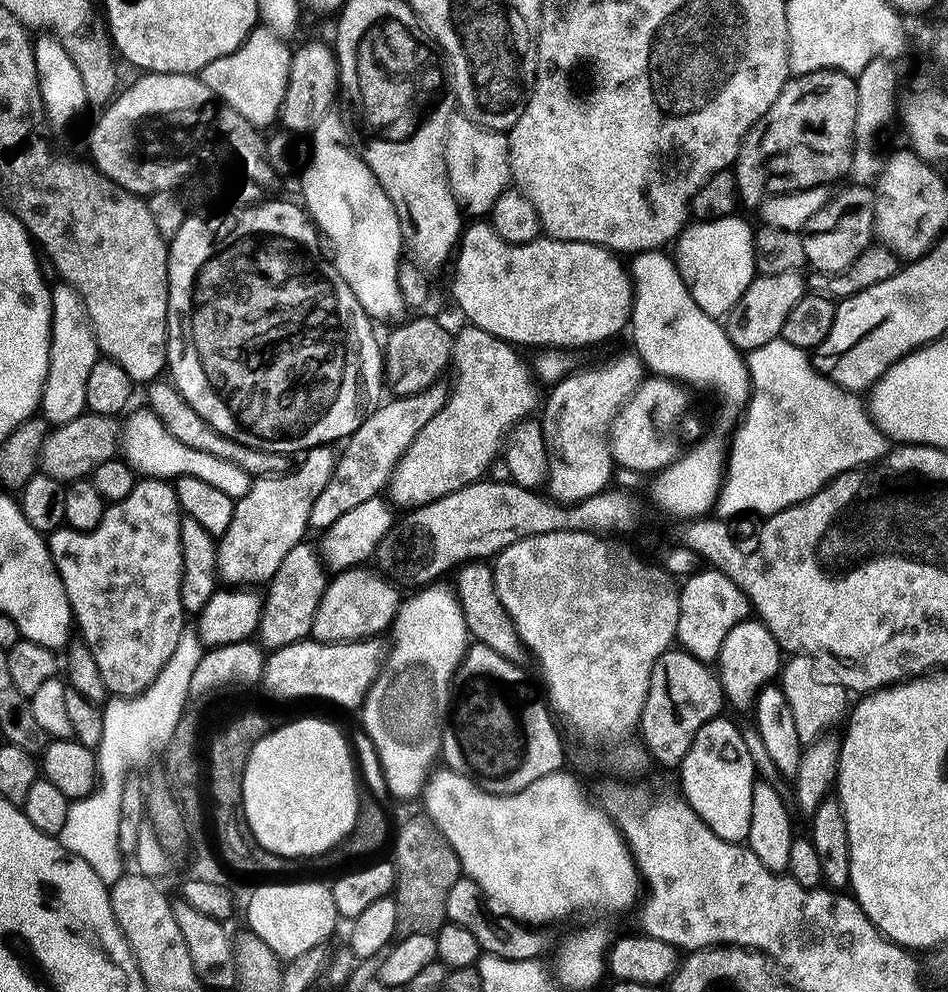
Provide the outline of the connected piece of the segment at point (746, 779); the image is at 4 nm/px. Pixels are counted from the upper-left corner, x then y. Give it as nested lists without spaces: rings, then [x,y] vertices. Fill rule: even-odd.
[[[717,718],[706,722],[706,726],[702,726],[702,730],[698,730],[686,758],[680,763],[678,769],[680,785],[678,786],[684,799],[688,801],[688,805],[701,816],[710,830],[714,830],[714,834],[718,834],[718,838],[731,844],[738,844],[747,841],[750,834],[752,791],[758,777],[754,762],[750,758],[750,750],[746,746],[746,742],[742,742],[740,724],[737,721],[724,719]]]

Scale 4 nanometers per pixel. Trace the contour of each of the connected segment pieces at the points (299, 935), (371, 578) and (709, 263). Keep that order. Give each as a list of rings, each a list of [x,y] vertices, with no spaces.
[[[304,880],[301,884],[260,884],[248,896],[247,931],[262,938],[285,962],[293,962],[314,946],[331,941],[336,923],[334,894],[327,883]]]
[[[359,566],[337,572],[331,577],[322,594],[322,602],[318,602],[318,614],[314,614],[314,626],[311,639],[321,640],[323,644],[346,644],[349,640],[367,640],[381,635],[380,631],[391,625],[396,611],[400,609],[402,593],[391,579],[385,578],[379,571]]]
[[[738,214],[689,223],[677,237],[674,259],[694,302],[713,318],[725,317],[757,275],[755,229]]]

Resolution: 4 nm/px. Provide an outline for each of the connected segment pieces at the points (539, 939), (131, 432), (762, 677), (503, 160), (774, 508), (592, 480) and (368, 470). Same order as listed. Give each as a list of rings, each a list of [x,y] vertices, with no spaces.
[[[461,875],[460,880],[454,882],[454,886],[450,886],[450,894],[446,898],[447,923],[466,926],[466,930],[470,930],[470,934],[478,938],[481,949],[489,956],[497,956],[503,960],[539,961],[540,955],[548,948],[548,936],[544,933],[547,931],[511,918],[491,920],[483,903],[485,904],[485,901],[482,899],[479,886],[469,876]]]
[[[142,406],[137,412],[127,413],[128,421],[123,421],[122,431],[118,436],[118,448],[133,473],[153,480],[171,481],[178,476],[193,476],[202,478],[209,486],[222,490],[232,500],[239,500],[246,494],[250,477],[246,470],[240,469],[232,462],[216,458],[213,454],[203,453],[202,450],[191,449],[171,436],[166,426],[147,407]]]
[[[749,618],[736,624],[726,636],[718,657],[718,675],[724,687],[724,698],[736,708],[751,709],[760,692],[773,683],[782,671],[782,649],[774,634],[759,618]]]
[[[454,114],[446,130],[444,161],[456,203],[469,217],[487,217],[512,180],[507,135],[494,128],[484,128],[469,116]]]
[[[774,339],[766,342],[766,346],[758,346],[754,351],[747,353],[746,363],[748,366],[748,379],[750,381],[750,395],[743,409],[744,421],[736,428],[736,433],[732,436],[732,444],[730,440],[730,451],[726,456],[726,471],[724,479],[720,486],[720,494],[716,497],[714,512],[721,520],[731,521],[732,516],[736,516],[739,512],[757,512],[760,518],[767,518],[778,514],[782,510],[786,510],[795,504],[803,504],[805,500],[809,500],[820,488],[828,484],[836,476],[841,476],[843,472],[851,472],[859,469],[859,464],[868,464],[864,466],[872,466],[877,462],[883,461],[890,451],[889,437],[884,435],[884,431],[878,427],[875,420],[872,419],[869,409],[866,407],[859,395],[845,391],[844,388],[837,385],[834,381],[828,379],[812,365],[809,353],[805,349],[798,346],[790,346],[790,342],[782,339]]]
[[[635,351],[620,352],[597,368],[573,370],[551,385],[544,404],[544,442],[548,445],[550,463],[546,479],[547,495],[555,503],[571,506],[597,496],[612,480],[612,423],[618,410],[644,380],[646,369]]]
[[[440,382],[429,385],[418,394],[398,396],[381,403],[364,419],[362,426],[354,430],[352,436],[347,437],[343,445],[344,453],[339,453],[336,469],[332,472],[330,482],[326,482],[326,490],[314,498],[314,506],[310,510],[309,525],[313,529],[325,530],[332,523],[338,521],[342,514],[366,502],[367,499],[379,497],[388,485],[390,474],[394,466],[402,458],[402,454],[414,442],[418,430],[442,410],[446,399],[446,388]]]

